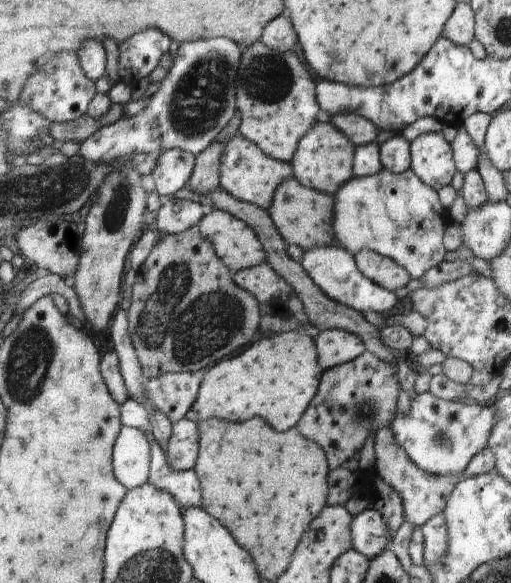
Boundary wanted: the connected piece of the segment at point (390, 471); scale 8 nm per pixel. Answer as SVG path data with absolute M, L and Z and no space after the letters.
M378 426L372 448L376 461L375 473L399 493L404 505L404 519L414 523L415 527L421 527L433 514L438 514L445 509L455 484L462 479L453 474L432 474L418 468L417 464L409 459L406 451L398 444L393 430L389 426Z

